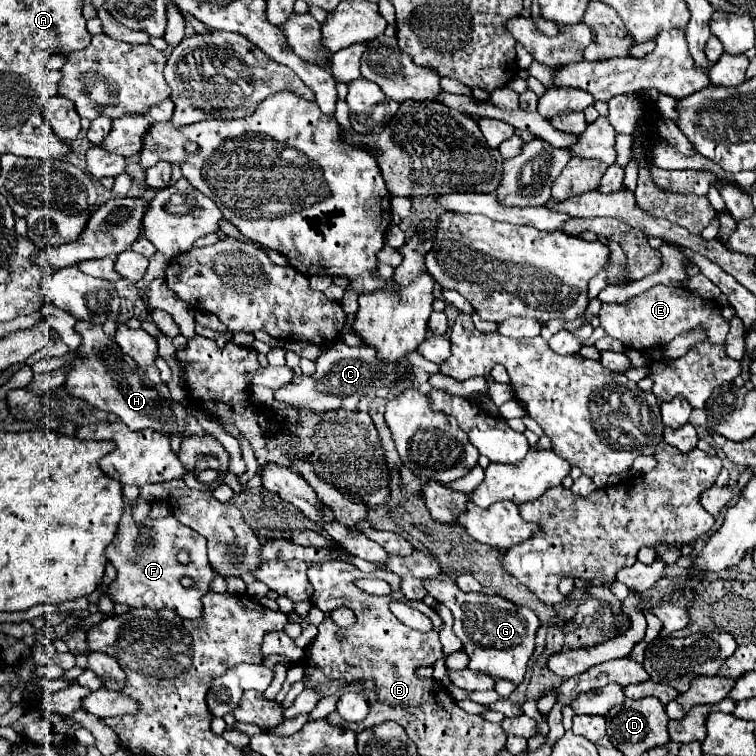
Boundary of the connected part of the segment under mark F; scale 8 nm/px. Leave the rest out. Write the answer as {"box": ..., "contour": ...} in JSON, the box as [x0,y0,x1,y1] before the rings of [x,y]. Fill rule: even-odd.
{"box":[101,507,215,619],"contour":[[[125,507],[125,513],[119,521],[119,529],[111,545],[107,545],[105,555],[109,563],[117,569],[117,577],[113,583],[101,589],[101,595],[111,599],[113,603],[123,603],[129,609],[135,607],[151,607],[151,609],[171,609],[183,619],[199,619],[203,615],[203,595],[209,593],[211,581],[215,573],[207,559],[207,539],[195,533],[193,529],[179,523],[173,515],[155,519],[155,521],[133,521],[133,509]],[[187,549],[191,551],[189,565],[181,565],[177,561],[177,551]],[[193,577],[195,587],[185,589],[179,579]]]}

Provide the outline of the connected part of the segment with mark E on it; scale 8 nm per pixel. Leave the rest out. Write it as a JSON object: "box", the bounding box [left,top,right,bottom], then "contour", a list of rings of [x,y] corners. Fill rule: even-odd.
{"box":[599,285,729,351],"contour":[[[655,285],[647,293],[641,293],[625,303],[603,303],[599,311],[599,319],[607,335],[619,339],[625,347],[633,347],[637,351],[663,347],[677,335],[683,335],[695,329],[705,331],[709,343],[723,345],[723,339],[727,337],[727,331],[729,331],[729,321],[723,319],[717,303],[699,297],[689,289],[665,287],[665,285]]]}

